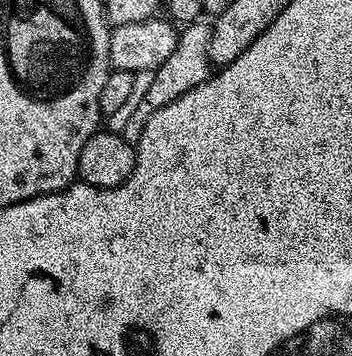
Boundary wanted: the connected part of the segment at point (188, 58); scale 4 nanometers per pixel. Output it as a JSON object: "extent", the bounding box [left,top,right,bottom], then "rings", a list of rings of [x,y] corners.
{"extent":[121,21,212,145],"rings":[[[204,21],[185,24],[179,30],[174,52],[170,53],[166,61],[151,74],[147,82],[146,95],[139,101],[137,108],[134,109],[133,116],[126,121],[126,128],[121,132],[128,143],[134,145],[140,139],[141,131],[145,127],[149,116],[208,79],[212,73],[212,64],[209,61],[210,35],[211,26],[207,22],[204,24]]]}

